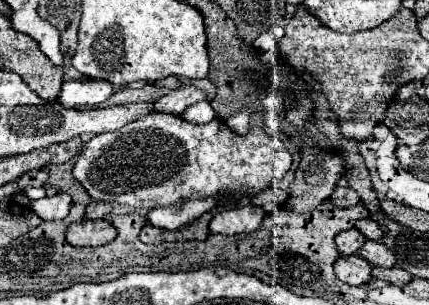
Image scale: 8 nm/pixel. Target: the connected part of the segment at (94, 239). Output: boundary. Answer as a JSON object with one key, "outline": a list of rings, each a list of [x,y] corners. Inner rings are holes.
{"outline":[[[77,221],[67,229],[67,241],[77,247],[99,247],[105,243],[111,243],[117,237],[117,229],[105,221]]]}

